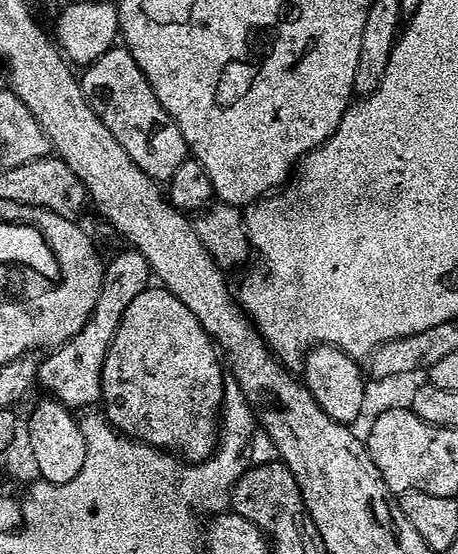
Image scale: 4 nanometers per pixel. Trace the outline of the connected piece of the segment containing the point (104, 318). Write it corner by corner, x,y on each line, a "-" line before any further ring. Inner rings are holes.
125,248
119,254
114,254
105,263
100,284
100,296
92,308
90,318
80,328
76,336
72,336
61,346
51,349
38,363
37,385
43,386
49,392
69,407
78,412
83,408
90,408
102,396
102,369
104,360
108,356
108,348
120,328
120,320
124,320
124,312
140,292
148,289
152,282
150,265
140,252
133,248
-
81,406
86,406
82,407
-
79,409
79,410
78,410

